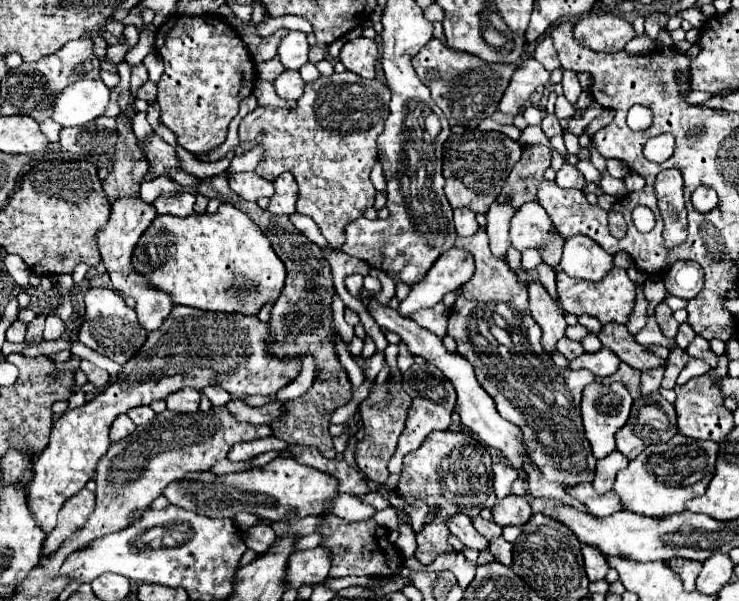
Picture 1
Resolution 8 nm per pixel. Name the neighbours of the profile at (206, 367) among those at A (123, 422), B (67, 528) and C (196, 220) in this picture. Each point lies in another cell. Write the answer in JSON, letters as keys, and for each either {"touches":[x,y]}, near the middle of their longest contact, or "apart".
{"A":{"touches":[110,426]},"B":{"touches":[61,507]},"C":{"touches":[215,311]}}

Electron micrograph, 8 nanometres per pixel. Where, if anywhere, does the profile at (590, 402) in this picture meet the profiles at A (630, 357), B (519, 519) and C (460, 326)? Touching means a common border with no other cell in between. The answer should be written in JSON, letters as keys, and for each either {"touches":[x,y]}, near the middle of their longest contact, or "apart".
{"A":"apart","B":"apart","C":{"touches":[582,422]}}

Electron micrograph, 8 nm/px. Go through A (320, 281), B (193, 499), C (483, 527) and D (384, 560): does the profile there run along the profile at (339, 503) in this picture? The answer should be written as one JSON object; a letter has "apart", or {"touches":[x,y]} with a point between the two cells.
{"A":{"touches":[348,493]},"B":{"touches":[329,502]},"C":"apart","D":{"touches":[349,519]}}

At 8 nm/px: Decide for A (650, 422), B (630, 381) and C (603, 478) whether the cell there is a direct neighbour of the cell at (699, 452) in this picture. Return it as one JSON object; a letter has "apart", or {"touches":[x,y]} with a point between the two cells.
{"A":{"touches":[653,443]},"B":"apart","C":{"touches":[618,471]}}

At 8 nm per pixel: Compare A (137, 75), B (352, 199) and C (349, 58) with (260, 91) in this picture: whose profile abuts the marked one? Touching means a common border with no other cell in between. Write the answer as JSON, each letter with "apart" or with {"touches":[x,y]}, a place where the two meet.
{"A":"apart","B":{"touches":[278,106]},"C":"apart"}

